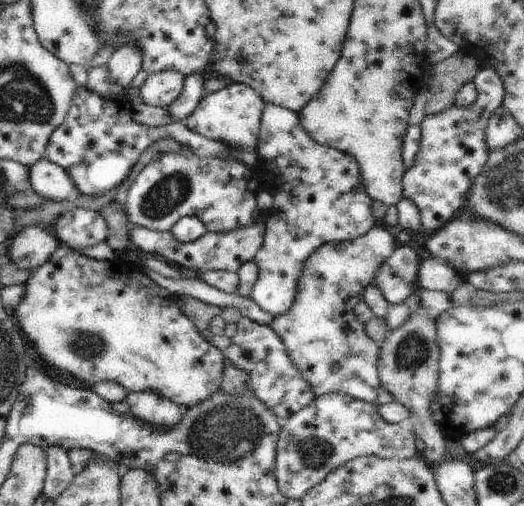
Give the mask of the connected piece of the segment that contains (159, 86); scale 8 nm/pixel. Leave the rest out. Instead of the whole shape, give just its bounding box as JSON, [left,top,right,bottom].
[140,70,186,108]

